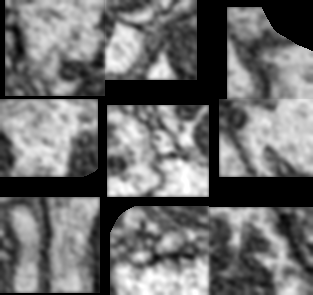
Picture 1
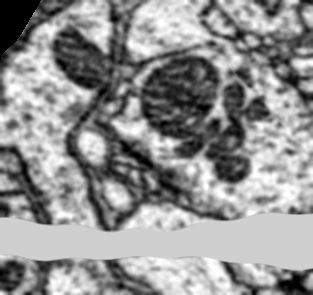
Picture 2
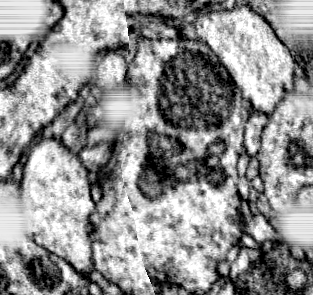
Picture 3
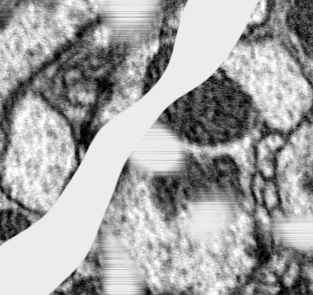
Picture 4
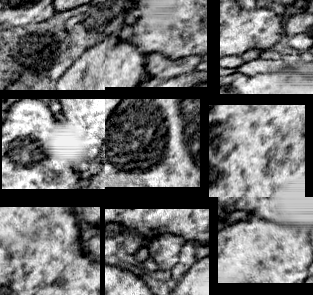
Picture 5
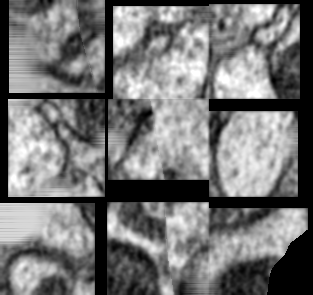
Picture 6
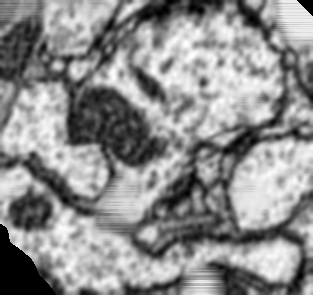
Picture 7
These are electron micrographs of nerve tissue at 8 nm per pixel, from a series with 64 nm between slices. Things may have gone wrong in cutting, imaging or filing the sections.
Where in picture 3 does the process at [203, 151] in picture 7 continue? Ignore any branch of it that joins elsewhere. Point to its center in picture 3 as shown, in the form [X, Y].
[100, 134]

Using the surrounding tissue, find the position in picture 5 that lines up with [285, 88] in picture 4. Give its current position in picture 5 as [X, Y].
[102, 78]

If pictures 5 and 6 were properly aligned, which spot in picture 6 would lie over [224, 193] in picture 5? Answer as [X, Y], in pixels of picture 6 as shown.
[200, 169]

